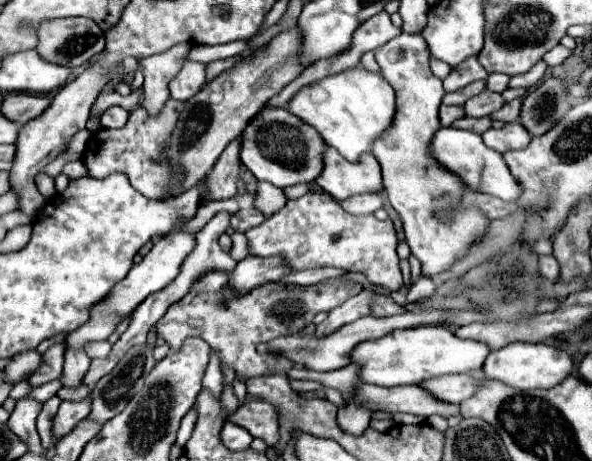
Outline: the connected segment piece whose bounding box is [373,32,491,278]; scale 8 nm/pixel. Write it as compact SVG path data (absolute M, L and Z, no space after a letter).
M403 32L389 40L375 54L375 58L383 78L397 94L397 114L389 134L373 144L373 156L383 168L383 186L391 206L403 220L405 240L411 248L411 254L421 262L421 274L433 278L463 258L467 250L485 236L491 220L477 206L469 206L465 212L455 212L455 218L451 216L451 220L437 218L437 212L441 212L437 202L441 198L455 198L455 202L459 202L469 188L457 174L449 172L431 156L431 140L441 128L439 104L445 90L443 82L429 70L427 42L421 38L421 34Z

